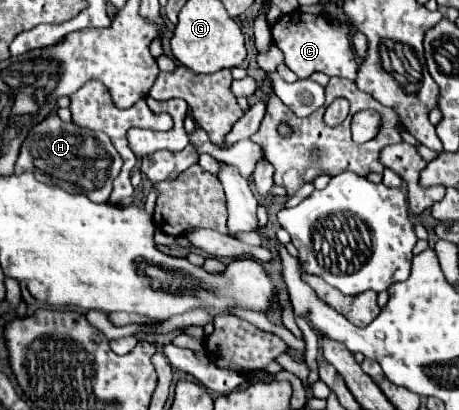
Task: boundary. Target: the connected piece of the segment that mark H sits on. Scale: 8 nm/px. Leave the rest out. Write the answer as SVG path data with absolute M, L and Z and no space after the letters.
M56 114L30 130L30 136L20 148L16 174L32 172L44 184L62 186L66 192L82 192L92 202L104 204L112 194L112 182L118 176L122 158L110 138L102 132L92 132L76 124L64 124Z

